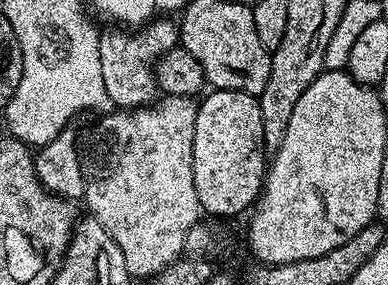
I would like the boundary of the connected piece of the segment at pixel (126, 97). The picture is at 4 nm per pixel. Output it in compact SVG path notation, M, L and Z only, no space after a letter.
M155 18L137 30L123 30L114 26L111 32L103 31L99 35L100 70L104 77L104 87L108 89L108 98L115 109L144 108L155 99L155 64L180 40L179 25L170 20L173 19Z

